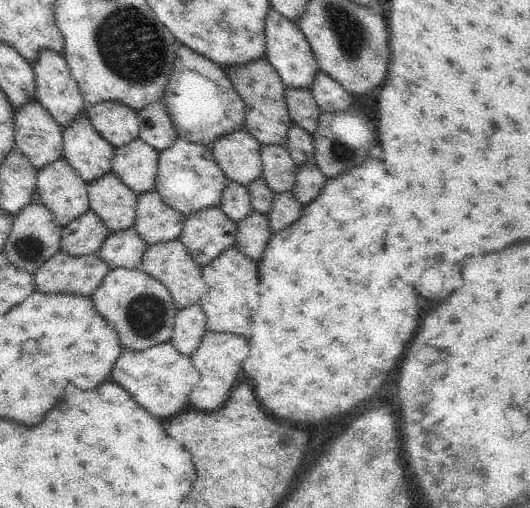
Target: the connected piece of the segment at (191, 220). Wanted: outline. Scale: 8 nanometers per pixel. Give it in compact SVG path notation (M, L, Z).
M218 205L204 207L187 216L179 239L190 257L204 267L235 245L237 223Z

